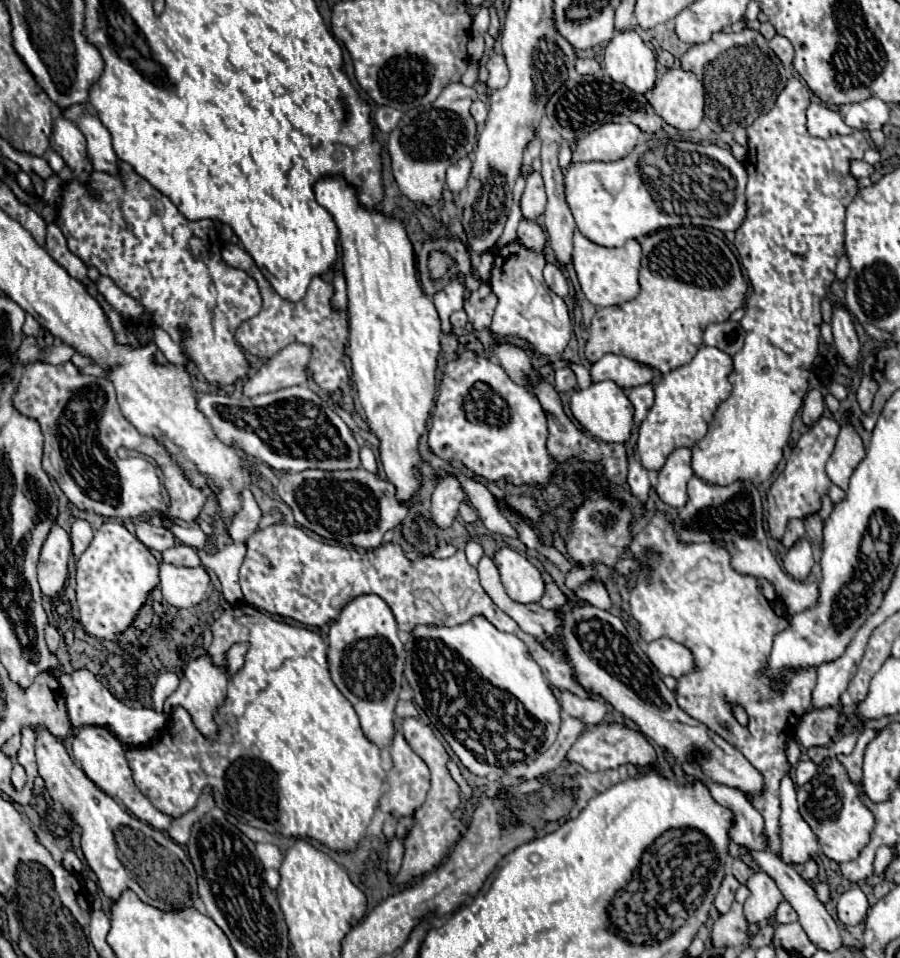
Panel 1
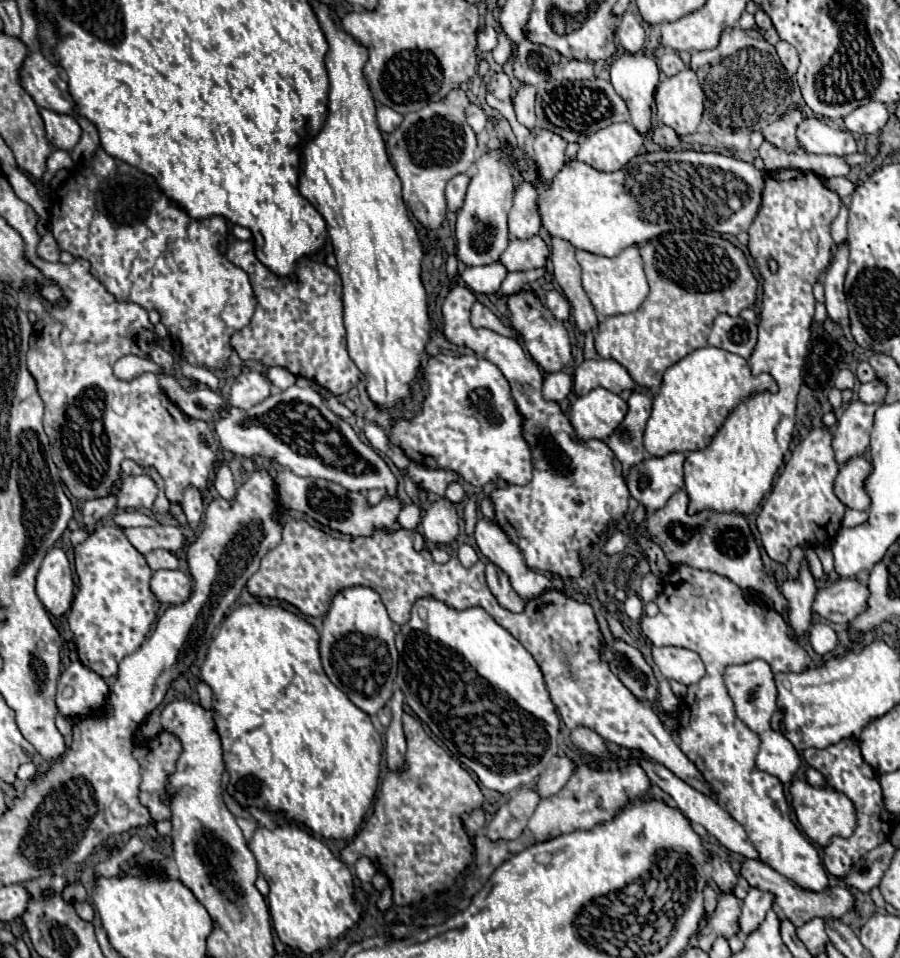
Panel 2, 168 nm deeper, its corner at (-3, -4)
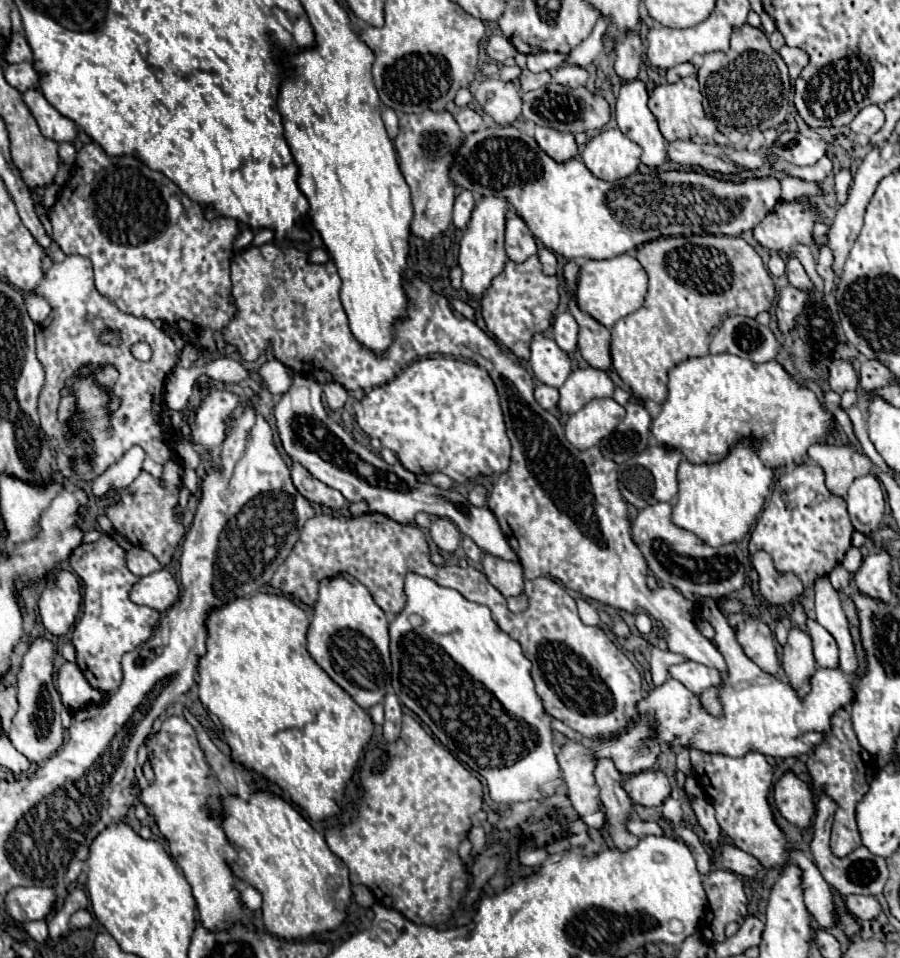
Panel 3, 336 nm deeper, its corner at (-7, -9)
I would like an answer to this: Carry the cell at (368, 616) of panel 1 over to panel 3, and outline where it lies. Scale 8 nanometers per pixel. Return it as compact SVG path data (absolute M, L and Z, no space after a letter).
M336 575L320 581L318 601L312 609L306 639L312 659L332 681L350 693L362 709L370 709L382 701L382 695L386 695L386 681L390 679L388 619L358 579Z

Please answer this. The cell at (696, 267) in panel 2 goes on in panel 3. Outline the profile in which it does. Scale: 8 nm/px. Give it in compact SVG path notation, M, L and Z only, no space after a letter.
M696 235L696 237L660 237L638 247L636 259L648 273L648 295L644 305L622 317L612 327L612 365L620 379L638 395L640 399L650 399L654 403L664 403L668 389L668 369L708 353L710 333L714 327L734 313L744 317L756 317L762 311L770 311L776 289L774 281L758 255L758 251L746 243L742 237L728 235Z

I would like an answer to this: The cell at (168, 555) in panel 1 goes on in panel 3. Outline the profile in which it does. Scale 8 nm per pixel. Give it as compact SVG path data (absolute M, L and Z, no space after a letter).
M134 547L134 549L126 551L126 567L138 577L150 575L150 573L162 569L162 565L148 551L142 551L140 547Z

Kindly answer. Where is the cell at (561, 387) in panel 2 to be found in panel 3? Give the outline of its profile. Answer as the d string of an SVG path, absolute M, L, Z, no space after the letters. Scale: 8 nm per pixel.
M536 383L534 399L538 401L540 407L544 407L544 409L554 409L556 403L558 403L558 389L546 387L546 385L542 385L542 383Z

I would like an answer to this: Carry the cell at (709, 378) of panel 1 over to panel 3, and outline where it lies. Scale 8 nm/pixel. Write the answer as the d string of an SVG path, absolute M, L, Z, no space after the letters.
M730 353L706 355L676 365L670 369L668 377L668 399L662 405L660 415L652 421L652 433L660 445L680 449L690 463L718 463L738 441L764 439L754 441L754 445L758 447L760 461L766 467L780 469L790 463L800 465L806 461L806 451L812 443L826 443L828 435L836 431L832 413L828 413L828 409L818 401L816 393L798 385L776 359L766 363L752 363Z

